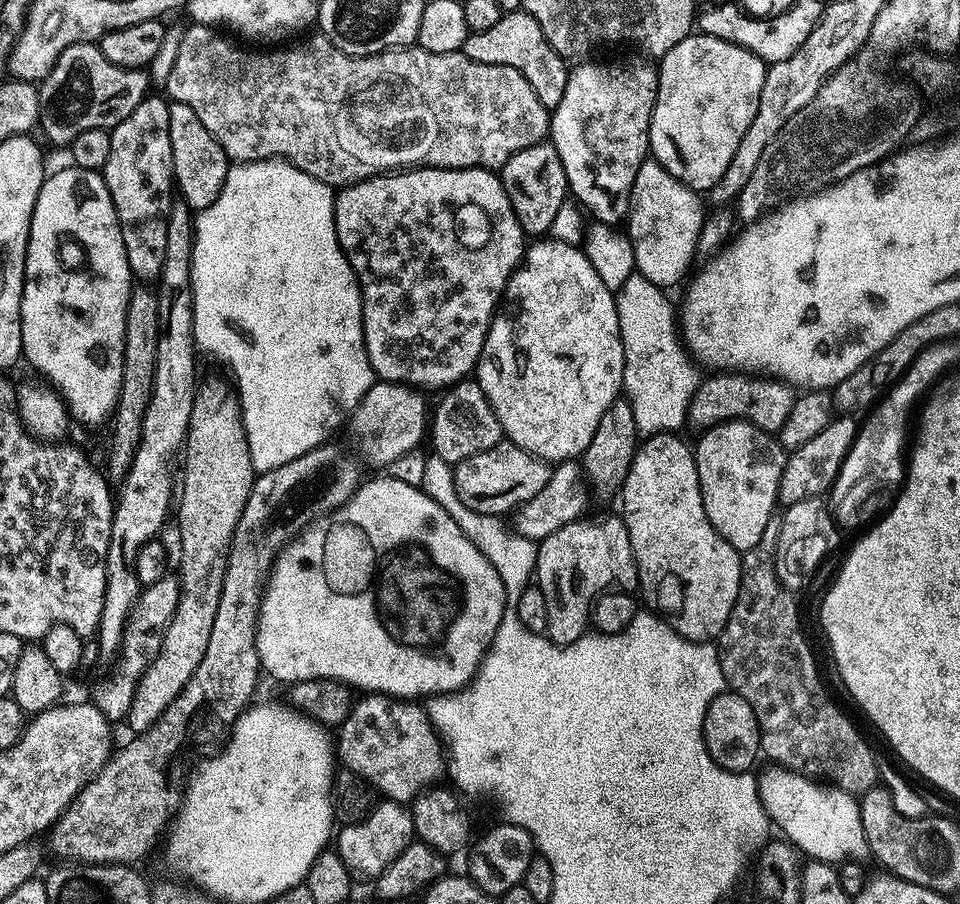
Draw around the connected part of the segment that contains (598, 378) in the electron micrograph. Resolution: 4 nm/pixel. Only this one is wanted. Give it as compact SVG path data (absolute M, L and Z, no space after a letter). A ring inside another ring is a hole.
M540 238L527 245L519 268L508 279L508 289L504 291L502 307L492 317L492 324L488 327L488 333L482 346L480 361L477 362L474 369L475 379L486 394L494 414L500 420L503 435L511 443L517 444L522 450L549 462L575 460L583 457L584 452L590 446L590 438L594 438L594 430L598 430L598 422L602 422L602 414L606 414L609 406L621 395L624 386L623 346L615 302L614 292L603 284L598 276L598 271L594 270L594 266L588 261L587 254L579 247L551 238Z

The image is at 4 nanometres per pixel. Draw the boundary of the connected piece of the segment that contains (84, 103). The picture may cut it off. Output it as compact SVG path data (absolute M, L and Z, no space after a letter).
M95 43L71 44L58 58L54 70L39 85L40 89L40 123L39 131L48 135L52 144L71 145L82 130L94 130L95 128L115 128L118 122L122 122L135 110L149 95L150 76L147 71L139 68L123 68L114 62L110 62L99 50Z

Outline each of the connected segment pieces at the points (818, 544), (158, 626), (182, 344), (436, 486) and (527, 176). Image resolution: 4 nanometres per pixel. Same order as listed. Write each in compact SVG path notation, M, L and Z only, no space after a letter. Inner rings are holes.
M823 495L802 498L802 502L794 502L783 509L784 517L780 520L780 533L777 531L774 536L774 555L776 558L776 573L778 578L790 590L797 590L807 582L808 576L816 572L816 567L824 560L824 555L832 548L832 539L838 533L837 525L834 523L833 514L830 511L830 504Z
M167 574L158 582L145 587L139 599L126 621L122 636L121 658L111 673L112 680L104 681L92 692L92 703L110 722L123 721L132 705L133 694L136 692L136 684L143 676L150 662L150 651L160 648L160 640L172 620L173 612L177 608L180 597L179 577Z
M187 311L161 315L160 335L156 338L156 365L152 378L152 393L140 422L140 440L132 454L128 473L119 485L120 496L115 497L112 510L112 535L116 555L133 565L144 544L157 539L160 527L168 516L168 507L174 504L174 484L168 467L172 455L181 451L188 435L192 404L198 395L196 384L196 356L192 339L192 318Z
M430 454L426 456L424 464L423 489L432 500L453 518L458 528L462 530L466 538L481 550L483 556L498 571L504 590L504 608L512 608L512 616L518 616L518 601L522 596L522 590L530 586L535 575L537 562L537 550L539 545L530 539L526 539L519 533L504 524L501 517L494 515L482 515L470 510L460 498L458 498L455 471L442 457Z
M550 142L526 146L526 150L518 150L518 154L514 154L504 163L498 175L500 181L504 183L504 189L510 198L510 206L518 218L520 229L529 237L543 237L569 195L568 179L564 173L562 158L558 158L556 147Z

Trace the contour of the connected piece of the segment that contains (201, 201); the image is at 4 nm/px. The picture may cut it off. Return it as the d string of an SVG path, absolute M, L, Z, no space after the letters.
M172 102L169 103L168 113L170 114L170 150L175 191L189 209L199 210L210 206L216 201L226 182L226 174L230 167L228 155L222 150L214 134L210 134L210 130L202 126L198 114L194 114L190 106Z

